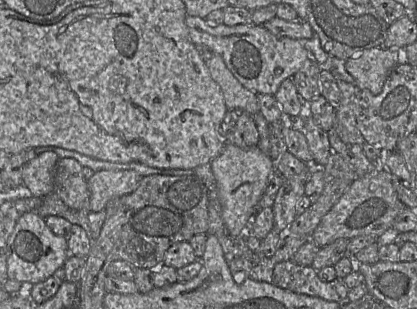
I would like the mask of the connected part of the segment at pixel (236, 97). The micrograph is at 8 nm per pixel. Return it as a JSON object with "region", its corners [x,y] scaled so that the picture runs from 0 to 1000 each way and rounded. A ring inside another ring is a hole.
{"region":[[[511,175],[506,194],[496,201],[496,214],[508,256],[530,282],[540,337],[547,356],[583,356],[604,372],[624,362],[619,304],[588,285],[544,220],[535,188],[525,175]]]}

